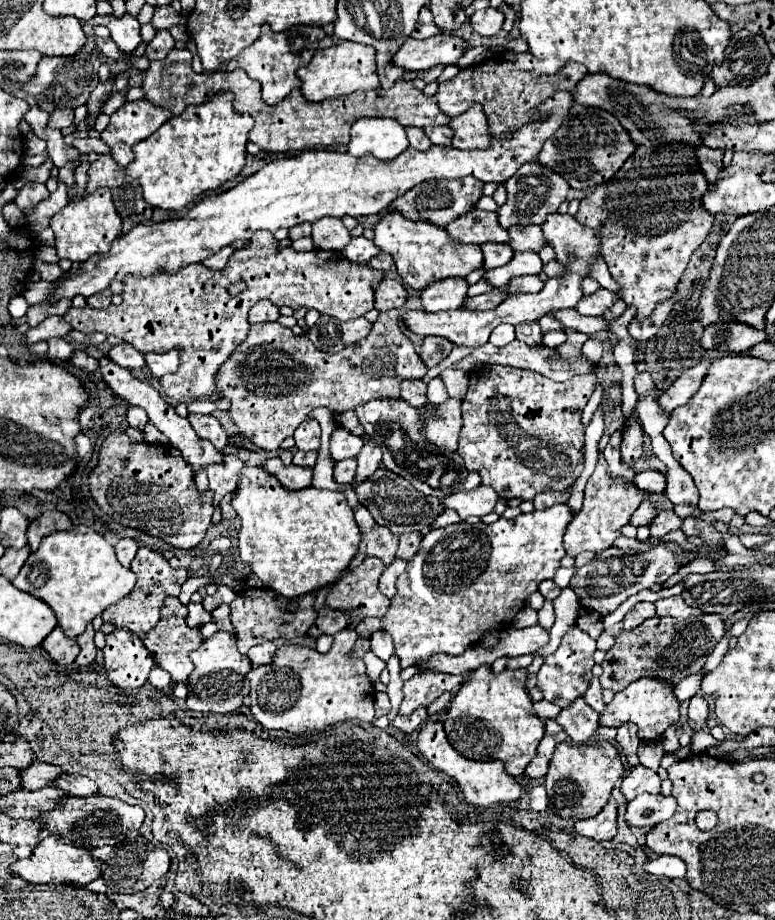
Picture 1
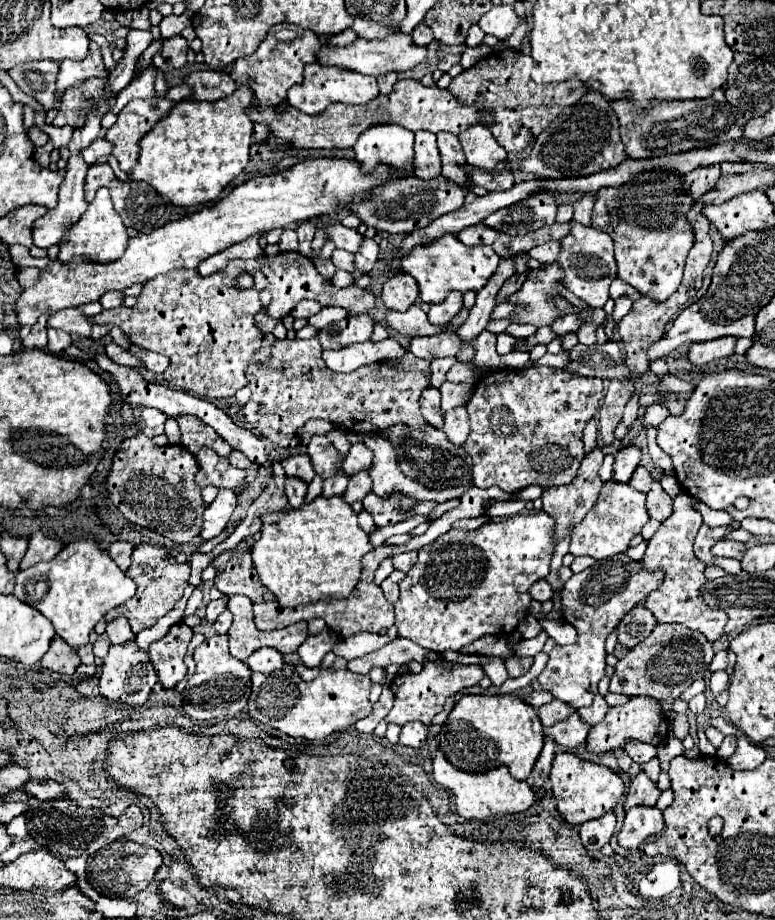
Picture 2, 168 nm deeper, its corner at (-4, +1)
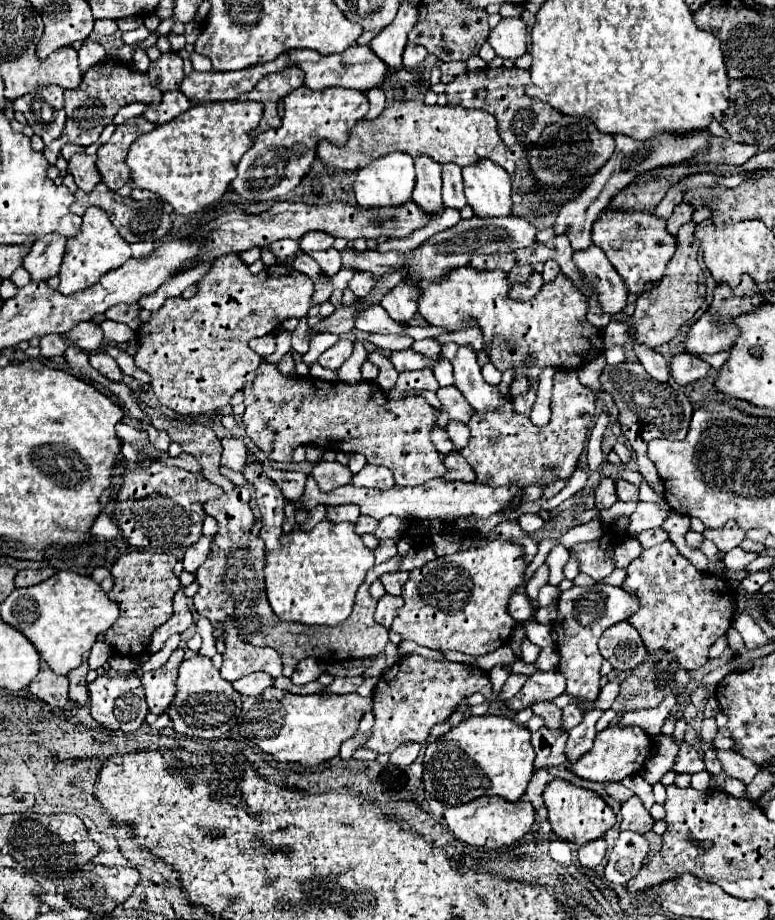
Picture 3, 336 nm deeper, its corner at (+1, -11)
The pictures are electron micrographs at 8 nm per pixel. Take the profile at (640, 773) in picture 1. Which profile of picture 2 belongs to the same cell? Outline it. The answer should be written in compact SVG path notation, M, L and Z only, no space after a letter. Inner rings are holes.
M640 772L638 776L632 778L628 792L624 796L624 810L630 810L632 806L644 804L644 806L654 806L658 796L662 794L662 790L656 786L656 782L652 782L646 772Z

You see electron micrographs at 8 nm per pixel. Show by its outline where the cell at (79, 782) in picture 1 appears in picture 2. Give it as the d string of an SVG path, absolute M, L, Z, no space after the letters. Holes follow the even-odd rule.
M30 780L24 792L32 794L38 800L56 800L56 798L64 798L66 786L56 780Z

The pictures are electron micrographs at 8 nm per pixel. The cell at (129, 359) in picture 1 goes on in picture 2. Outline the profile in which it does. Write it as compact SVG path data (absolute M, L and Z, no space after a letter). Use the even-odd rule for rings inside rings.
M108 344L106 346L106 356L112 360L112 362L116 362L116 364L122 364L122 366L130 366L130 368L138 368L142 362L140 362L140 358L136 358L132 352L128 352L128 350L124 350L124 348L120 348L118 344Z

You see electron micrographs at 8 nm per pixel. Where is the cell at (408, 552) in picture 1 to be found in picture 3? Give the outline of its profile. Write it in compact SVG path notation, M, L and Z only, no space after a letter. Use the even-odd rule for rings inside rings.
M395 572L395 574L381 574L379 580L381 580L381 584L385 586L385 592L387 592L387 594L401 596L403 584L407 582L407 576L409 576L409 572Z

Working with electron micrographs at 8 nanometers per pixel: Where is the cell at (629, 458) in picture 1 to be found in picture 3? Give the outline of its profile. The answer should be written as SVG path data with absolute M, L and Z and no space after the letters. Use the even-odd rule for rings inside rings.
M603 478L595 490L595 508L597 510L609 510L615 502L617 502L615 482L611 478Z

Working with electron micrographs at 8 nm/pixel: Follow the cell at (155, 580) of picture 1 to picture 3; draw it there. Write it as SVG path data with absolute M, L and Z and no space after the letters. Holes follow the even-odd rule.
M131 550L123 554L111 568L113 588L107 594L109 600L119 604L119 618L117 622L103 632L97 640L113 646L113 650L121 656L137 658L147 652L149 636L153 628L159 628L169 620L169 612L173 612L173 596L179 590L179 580L173 574L177 558L173 554L151 554L141 550Z

